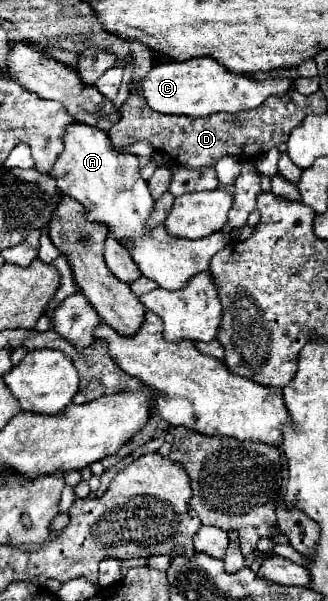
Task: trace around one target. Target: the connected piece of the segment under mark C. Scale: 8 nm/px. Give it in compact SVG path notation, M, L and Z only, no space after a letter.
M194 58L184 62L164 60L140 80L140 90L154 112L182 116L210 116L216 112L242 112L258 108L270 96L284 96L292 90L290 78L256 80L246 74L234 74L214 58Z

